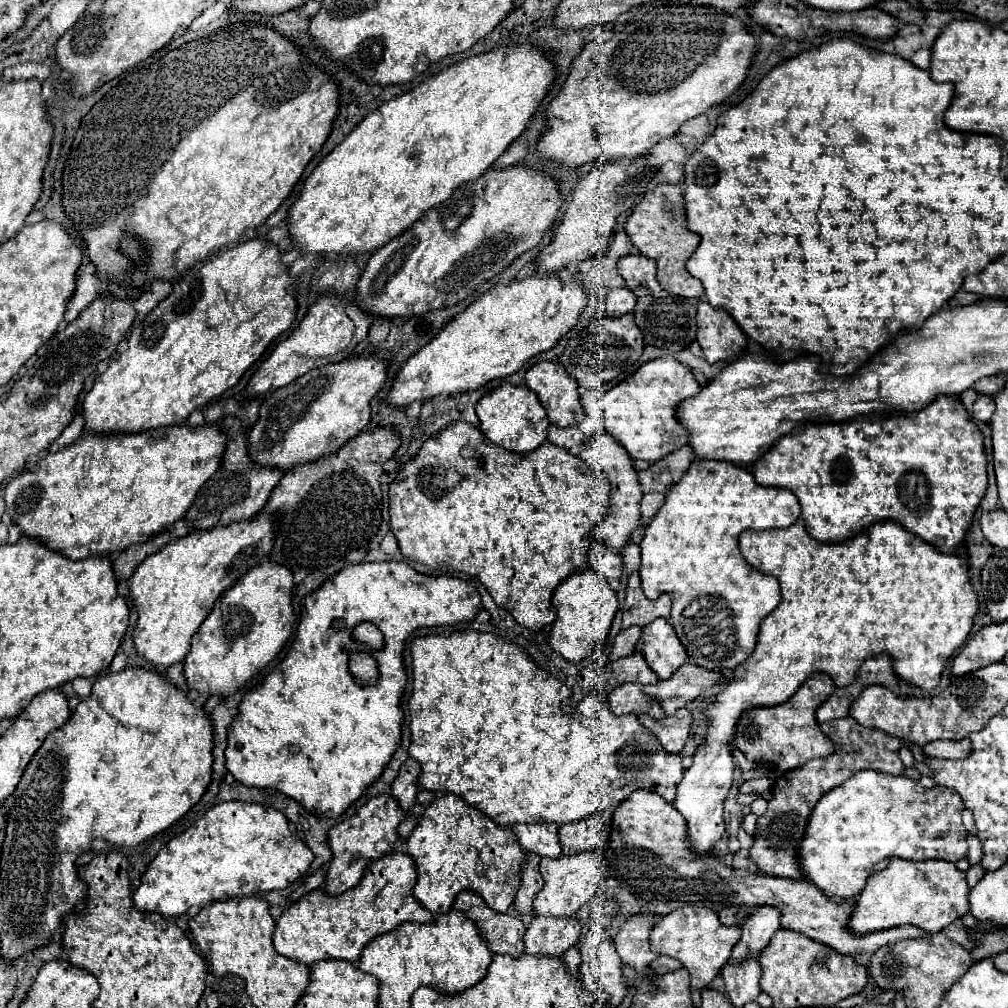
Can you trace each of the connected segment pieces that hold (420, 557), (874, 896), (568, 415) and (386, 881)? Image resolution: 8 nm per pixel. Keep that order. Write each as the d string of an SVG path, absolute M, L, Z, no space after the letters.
M463 420L449 424L439 434L425 440L425 444L417 452L417 456L413 460L409 460L407 464L403 464L397 478L389 484L389 514L391 514L389 528L397 538L401 554L409 560L423 562L429 568L437 568L437 566L443 568L445 566L447 570L459 570L459 572L467 572L471 576L477 576L481 580L481 584L485 584L489 594L493 596L495 604L505 608L507 612L511 612L513 618L521 626L527 626L531 630L543 628L545 624L551 624L555 620L555 606L551 604L553 590L571 572L575 572L577 568L587 564L587 550L593 544L595 524L599 524L599 520L607 514L607 508L609 508L609 482L607 482L607 478L601 472L595 472L595 470L587 468L587 464L581 458L573 456L565 448L559 448L557 444L545 442L539 448L535 448L531 452L525 452L525 454L509 452L509 450L503 450L503 448L491 444L479 428L475 428L475 426L471 426Z
M889 858L889 866L883 872L871 874L867 886L859 894L859 902L853 910L849 928L855 934L867 934L883 928L893 928L901 924L915 924L927 932L939 932L947 928L951 922L959 920L963 914L969 912L969 886L965 880L965 872L961 872L953 862L947 860L903 860L903 858Z
M557 360L535 362L525 374L525 384L537 394L553 424L575 426L583 420L577 382Z
M391 852L387 858L383 856L381 860L369 864L367 872L355 888L339 896L329 896L327 892L317 888L289 906L277 920L273 946L281 956L307 966L327 958L355 962L361 956L363 946L375 936L393 930L401 922L425 924L435 918L433 912L429 912L415 900L415 880L417 872L413 858L403 852Z

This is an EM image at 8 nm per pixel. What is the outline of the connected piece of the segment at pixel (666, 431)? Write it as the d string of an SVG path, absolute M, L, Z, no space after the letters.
M663 356L645 362L635 374L613 386L599 398L605 430L629 452L633 460L657 462L675 448L687 444L687 430L675 418L675 406L699 392L699 384L685 364Z

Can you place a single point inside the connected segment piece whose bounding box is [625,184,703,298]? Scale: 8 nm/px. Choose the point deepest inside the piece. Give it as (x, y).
(657, 226)

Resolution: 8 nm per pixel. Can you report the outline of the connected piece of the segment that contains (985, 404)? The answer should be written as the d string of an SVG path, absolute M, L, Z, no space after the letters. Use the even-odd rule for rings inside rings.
M979 394L979 398L973 404L973 418L981 420L981 422L989 422L991 416L995 412L995 400L993 396L987 394Z

